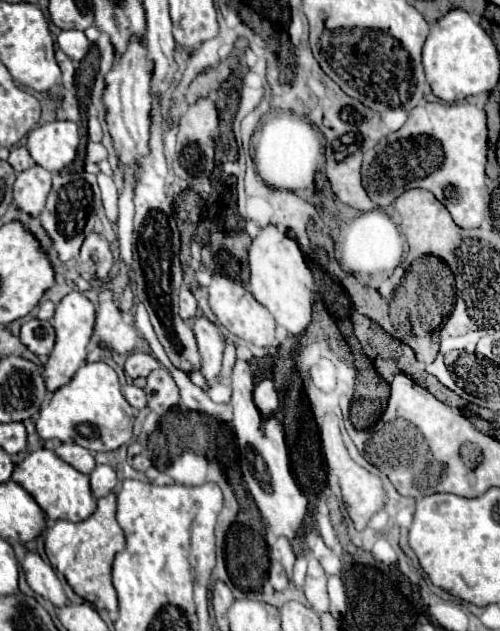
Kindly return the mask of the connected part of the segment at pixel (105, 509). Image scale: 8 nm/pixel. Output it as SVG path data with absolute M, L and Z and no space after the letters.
M116 494L100 498L98 508L90 518L82 522L56 520L56 524L48 528L46 534L46 554L50 558L50 564L60 574L64 574L64 578L80 598L92 602L96 608L106 608L108 612L118 610L118 598L110 572L114 556L122 552L124 546L124 532L116 522Z

